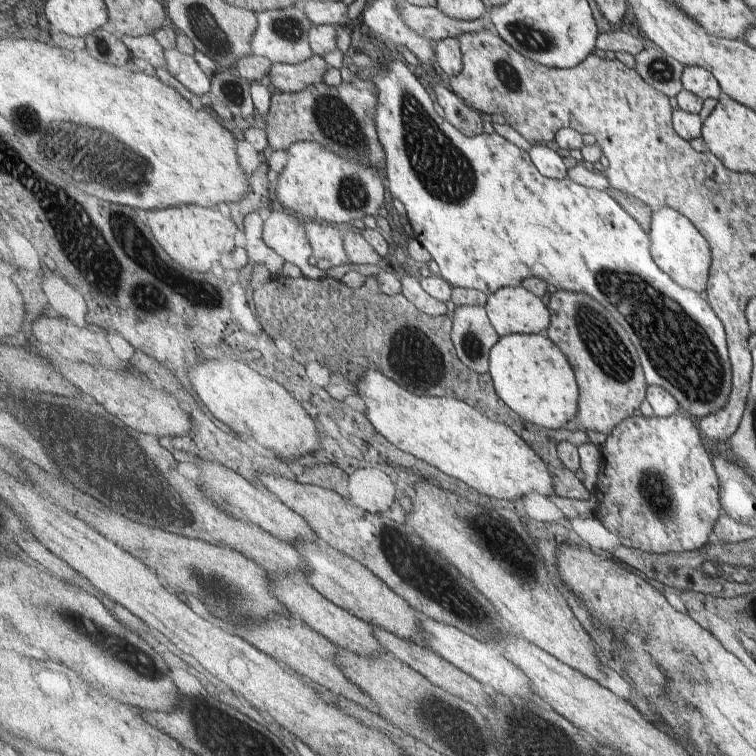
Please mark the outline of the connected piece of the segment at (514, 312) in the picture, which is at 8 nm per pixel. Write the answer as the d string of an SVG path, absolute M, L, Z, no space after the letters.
M523 285L500 288L488 298L485 306L501 337L545 334L553 319L541 297Z

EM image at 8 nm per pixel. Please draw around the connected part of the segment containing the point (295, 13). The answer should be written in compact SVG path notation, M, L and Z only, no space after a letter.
M303 4L287 9L277 9L258 13L259 26L253 36L253 53L269 58L273 63L301 64L315 56L309 40L309 32L315 26Z

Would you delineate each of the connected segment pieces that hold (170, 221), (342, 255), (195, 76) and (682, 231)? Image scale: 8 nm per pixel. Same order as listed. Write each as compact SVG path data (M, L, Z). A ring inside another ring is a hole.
M187 204L183 208L151 210L149 226L157 236L159 244L169 252L169 256L181 266L199 273L206 273L223 258L223 254L233 252L235 244L241 243L237 236L237 224L227 220L216 208L203 207L199 204Z
M302 219L313 255L327 259L332 266L354 264L345 250L345 228L333 228L331 223Z
M178 48L173 50L165 49L167 68L169 72L178 78L191 92L197 96L209 97L212 86L212 79L207 76L201 66L195 62L193 56L181 52Z
M671 207L660 208L653 213L652 227L649 229L653 240L653 258L677 284L695 292L708 290L709 277L712 275L713 250L709 240L693 224L689 217Z

